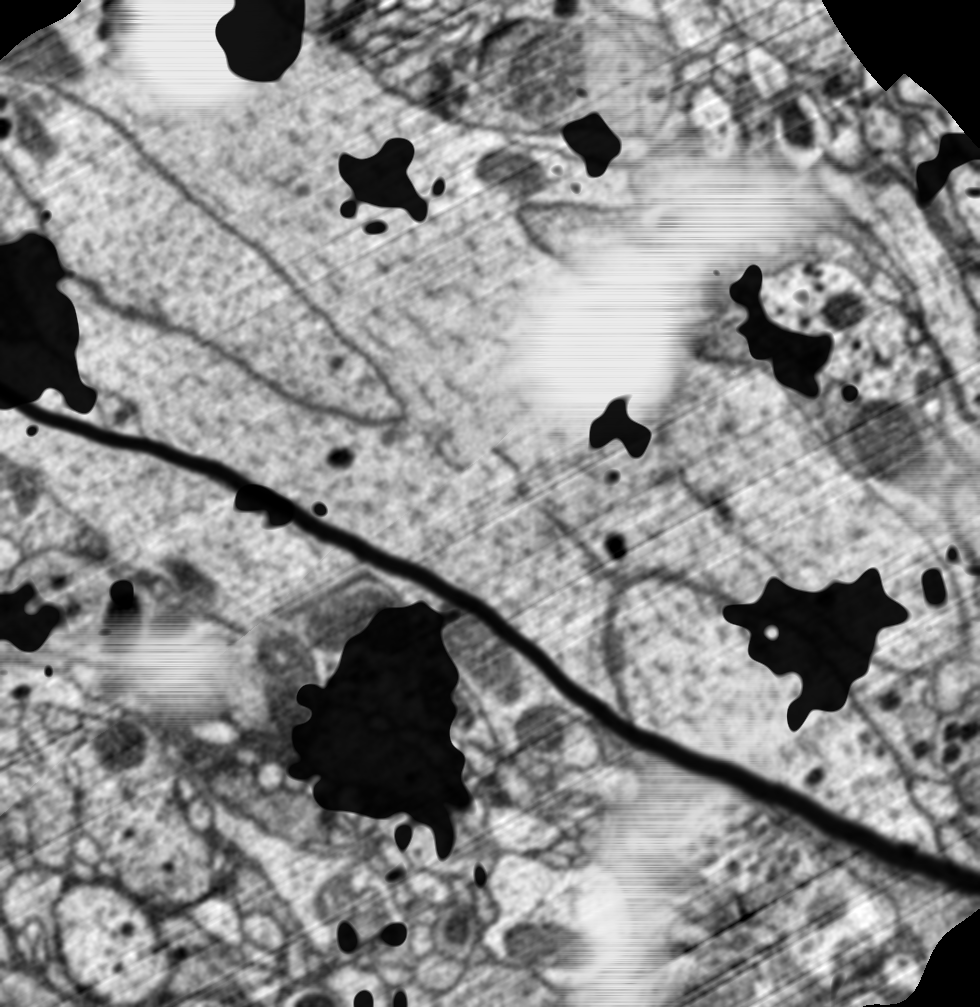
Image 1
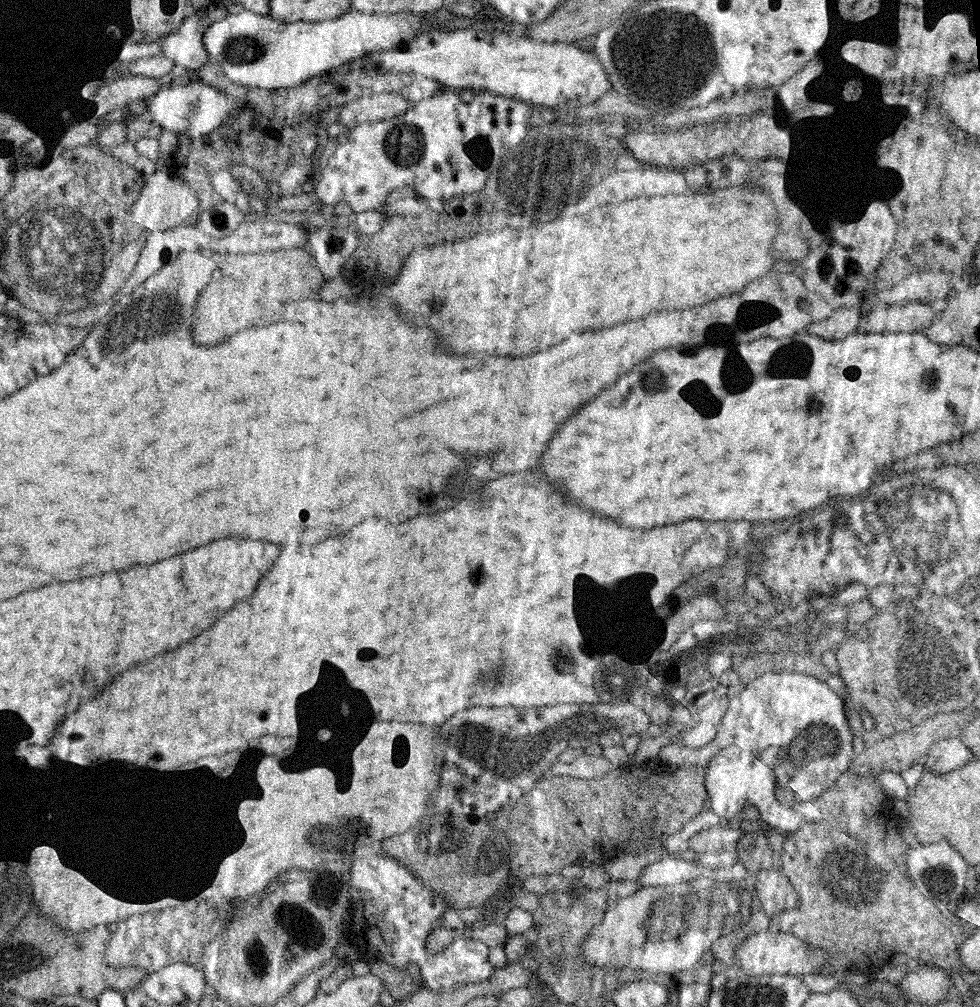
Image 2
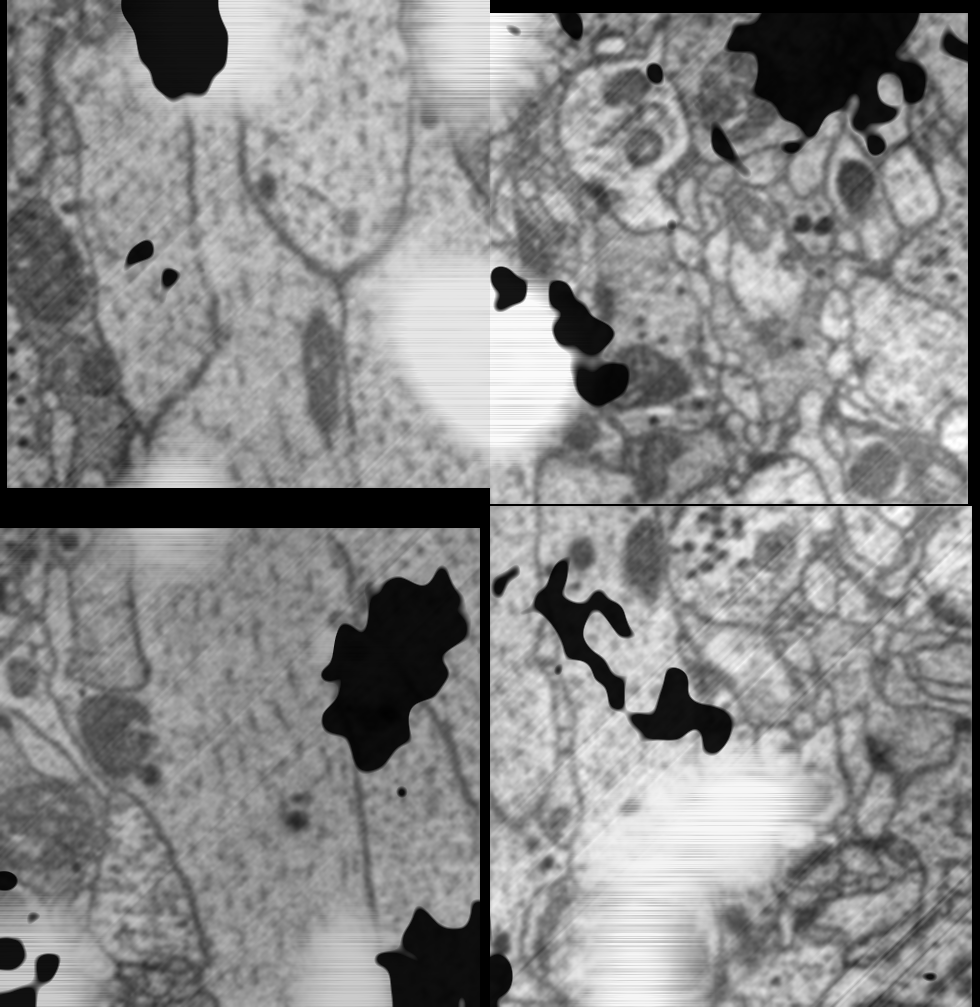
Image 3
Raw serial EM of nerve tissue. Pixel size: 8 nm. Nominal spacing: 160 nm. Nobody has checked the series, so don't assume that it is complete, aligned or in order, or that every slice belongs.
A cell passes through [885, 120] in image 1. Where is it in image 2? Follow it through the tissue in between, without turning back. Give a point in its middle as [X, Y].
[325, 1]

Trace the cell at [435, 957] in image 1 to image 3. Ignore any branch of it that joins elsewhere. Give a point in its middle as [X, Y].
[762, 169]

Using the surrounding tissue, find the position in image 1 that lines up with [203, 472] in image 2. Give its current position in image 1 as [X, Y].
[435, 322]

